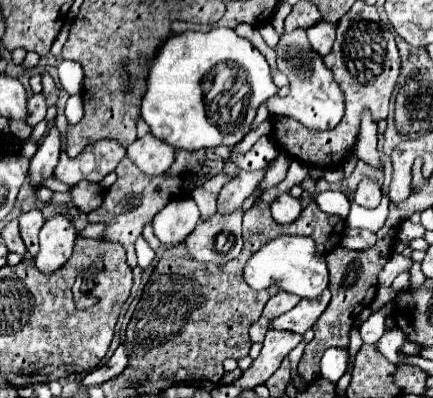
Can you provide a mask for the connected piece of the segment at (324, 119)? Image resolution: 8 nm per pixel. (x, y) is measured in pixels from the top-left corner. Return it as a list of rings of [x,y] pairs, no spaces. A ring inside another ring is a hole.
[[[297,28],[295,32],[283,32],[279,44],[275,46],[275,52],[277,52],[279,72],[289,78],[289,94],[285,98],[269,100],[271,114],[287,114],[313,130],[335,128],[345,114],[345,96],[339,84],[335,82],[333,72],[323,64],[319,52],[311,48],[305,30]]]

